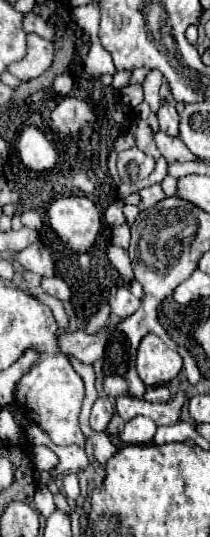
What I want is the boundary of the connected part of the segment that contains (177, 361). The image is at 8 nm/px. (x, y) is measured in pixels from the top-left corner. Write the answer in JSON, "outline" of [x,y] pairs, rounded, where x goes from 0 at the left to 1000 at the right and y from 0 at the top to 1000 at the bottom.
{"outline":[[[690,624],[671,631],[643,685],[700,721],[833,706],[862,683],[871,683],[871,672],[852,657],[805,650],[748,624]]]}

